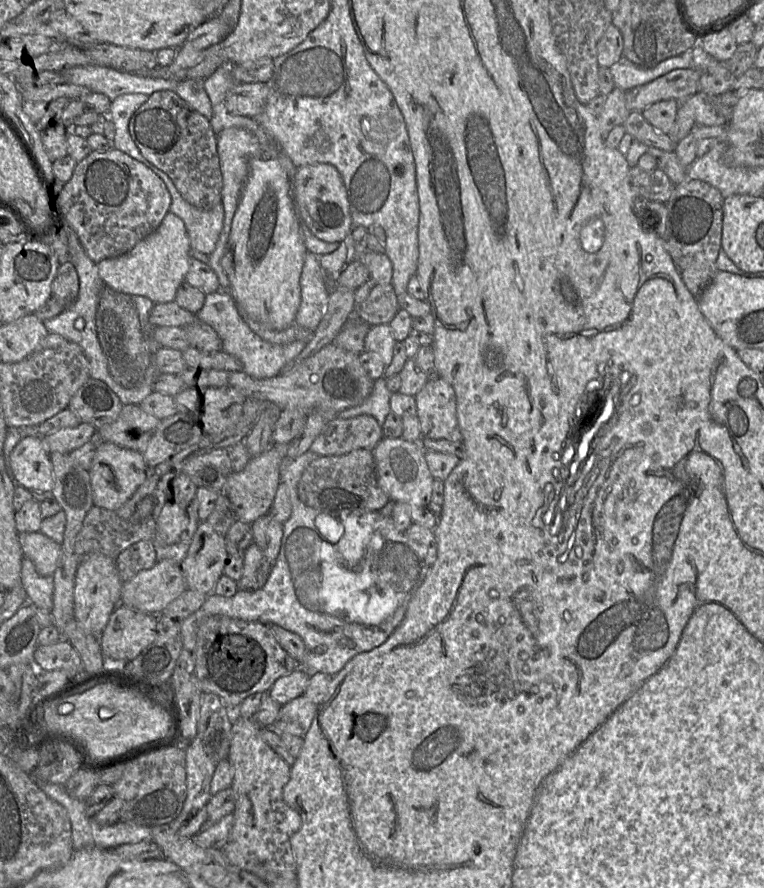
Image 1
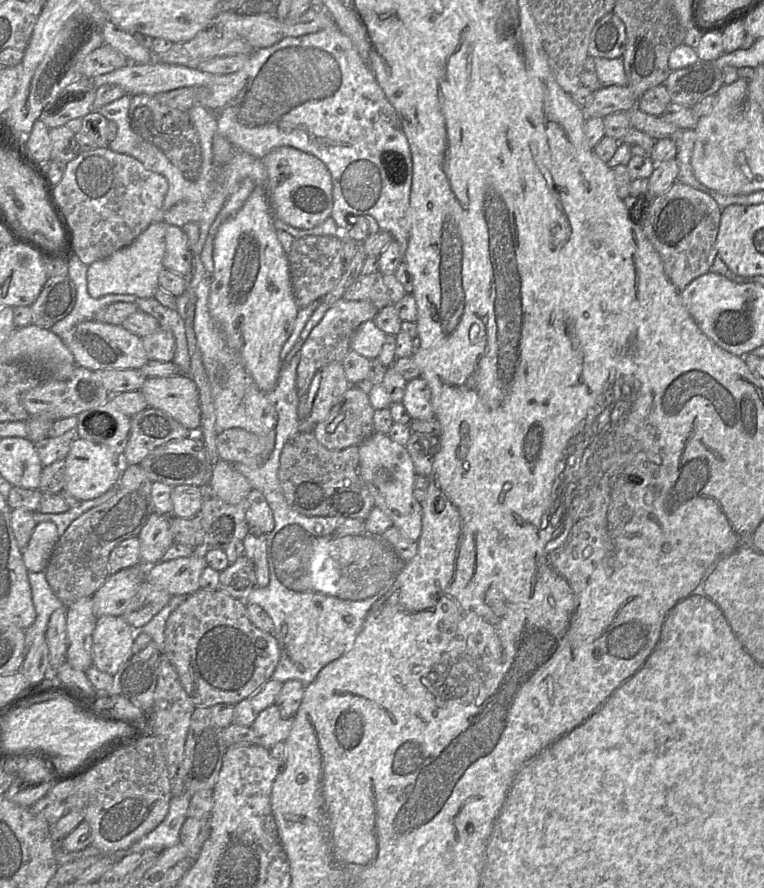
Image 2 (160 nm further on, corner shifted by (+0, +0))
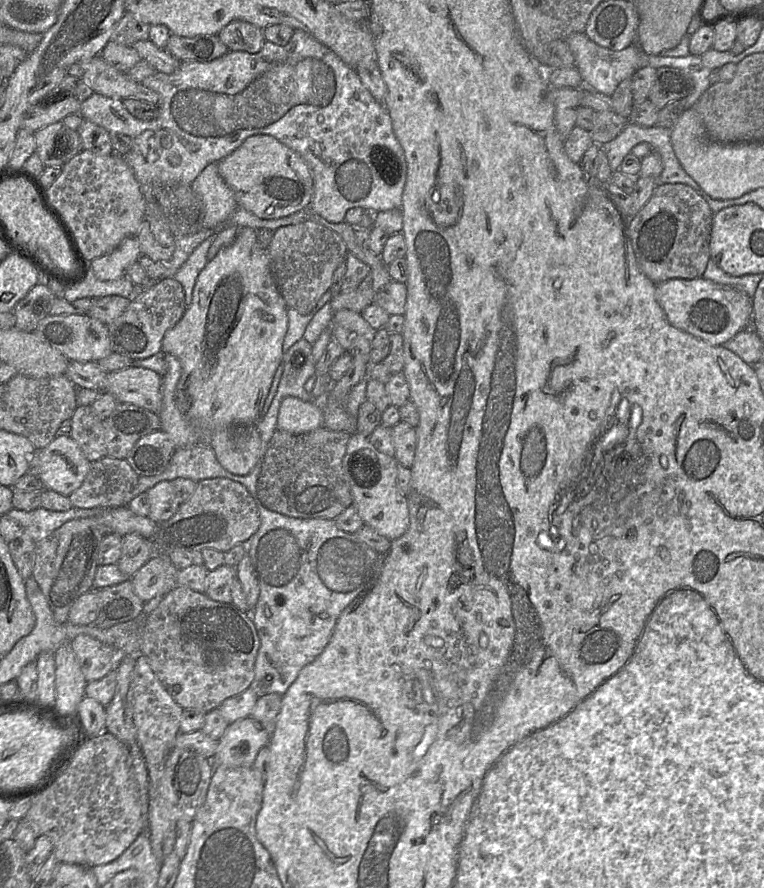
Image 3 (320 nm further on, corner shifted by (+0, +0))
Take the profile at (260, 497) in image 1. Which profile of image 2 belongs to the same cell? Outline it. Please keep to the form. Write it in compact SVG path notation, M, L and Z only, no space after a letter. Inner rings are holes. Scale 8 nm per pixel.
M218 460L209 483L210 489L228 504L238 504L252 490L249 481L233 465L225 460Z

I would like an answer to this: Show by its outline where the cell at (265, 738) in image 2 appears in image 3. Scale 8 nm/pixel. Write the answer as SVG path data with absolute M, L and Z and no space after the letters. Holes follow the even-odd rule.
M252 717L237 720L229 724L218 739L212 762L214 765L250 767L258 752L269 743L270 736Z

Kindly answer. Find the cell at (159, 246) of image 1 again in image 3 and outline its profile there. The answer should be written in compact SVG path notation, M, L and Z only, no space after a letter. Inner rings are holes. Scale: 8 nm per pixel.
M135 236L127 237L110 253L91 262L91 269L102 281L125 277L127 268L138 262L141 256L139 242Z

